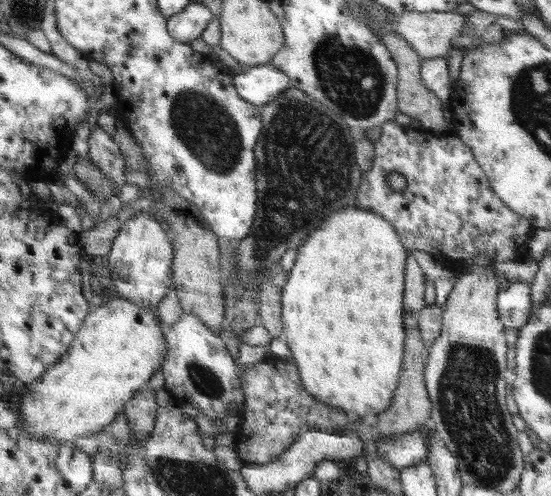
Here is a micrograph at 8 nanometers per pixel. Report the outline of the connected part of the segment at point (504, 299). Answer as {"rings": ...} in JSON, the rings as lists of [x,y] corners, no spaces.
{"rings":[[[516,280],[509,283],[507,289],[499,293],[499,314],[503,314],[503,325],[507,326],[509,340],[513,338],[513,331],[520,328],[529,320],[531,312],[530,283]]]}

